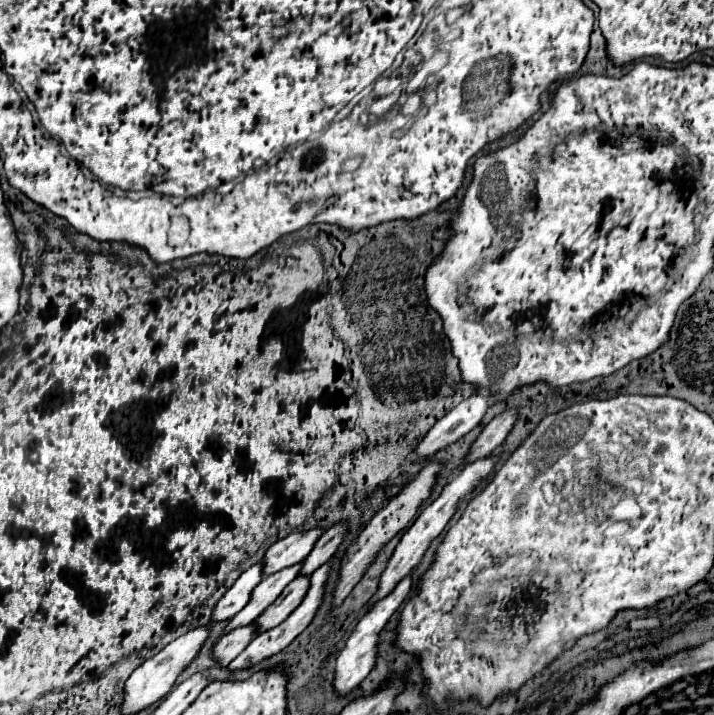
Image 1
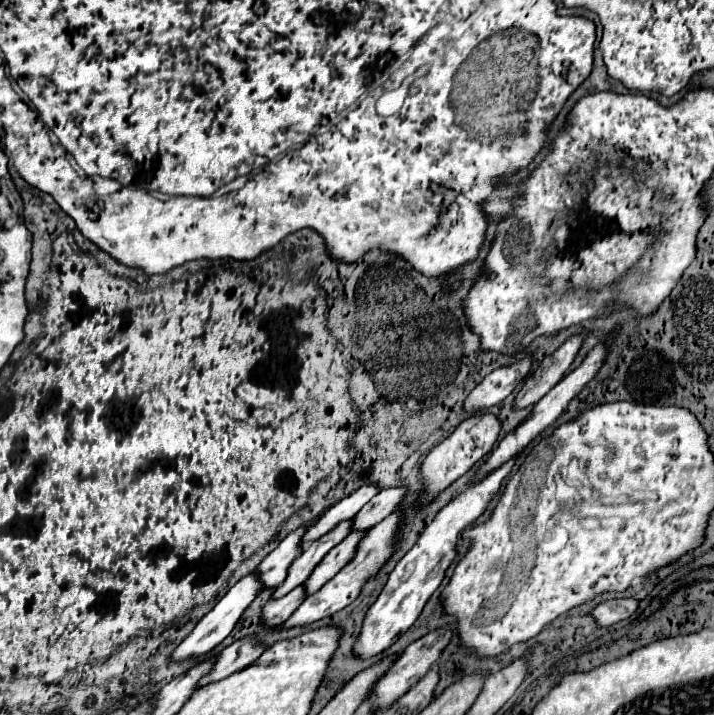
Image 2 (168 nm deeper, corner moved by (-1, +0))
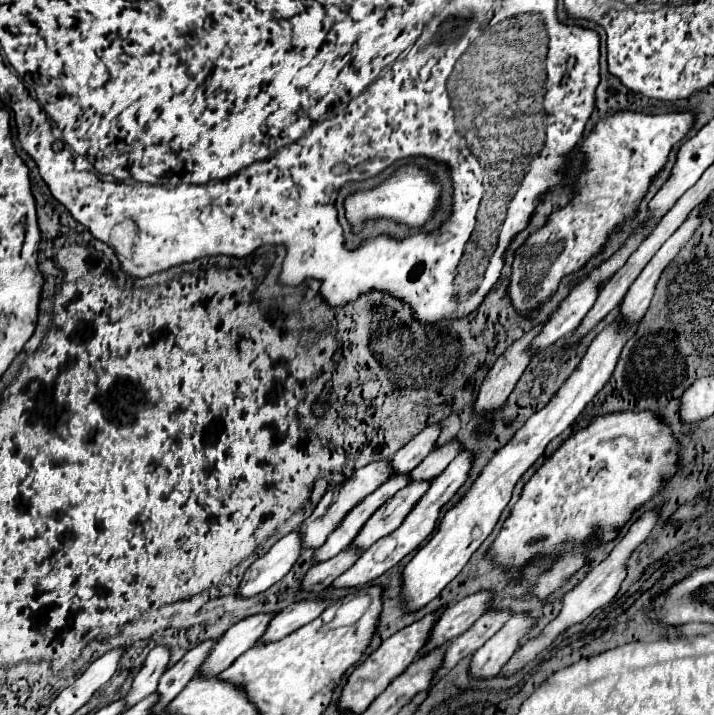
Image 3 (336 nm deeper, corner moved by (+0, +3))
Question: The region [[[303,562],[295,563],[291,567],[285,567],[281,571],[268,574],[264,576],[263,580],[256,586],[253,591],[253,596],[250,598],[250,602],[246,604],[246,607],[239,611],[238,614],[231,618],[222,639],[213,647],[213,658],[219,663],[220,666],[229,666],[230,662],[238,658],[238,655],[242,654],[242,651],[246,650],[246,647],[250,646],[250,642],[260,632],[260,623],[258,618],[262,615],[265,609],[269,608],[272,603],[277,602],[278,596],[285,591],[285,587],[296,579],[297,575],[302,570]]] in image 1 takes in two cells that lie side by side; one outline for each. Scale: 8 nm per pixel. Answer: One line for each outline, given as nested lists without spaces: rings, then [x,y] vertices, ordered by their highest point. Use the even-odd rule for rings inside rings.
[[[303,562],[295,563],[291,567],[285,567],[281,571],[264,576],[263,580],[254,589],[250,602],[231,618],[224,633],[228,634],[241,624],[251,623],[251,620],[258,620],[265,609],[269,608],[272,603],[277,602],[278,596],[282,594],[282,591],[285,591],[285,587],[292,580],[296,579],[302,567]]]
[[[251,620],[251,623],[241,624],[228,634],[224,633],[222,639],[213,647],[213,658],[220,666],[229,666],[232,660],[237,659],[250,646],[250,642],[259,632],[259,621]]]

